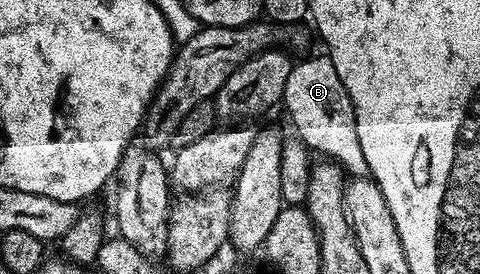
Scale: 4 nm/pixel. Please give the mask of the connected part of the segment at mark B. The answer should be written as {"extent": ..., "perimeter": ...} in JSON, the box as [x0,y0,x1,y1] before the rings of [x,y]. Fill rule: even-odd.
{"extent":[282,55,370,178],"perimeter":[[[320,55],[301,62],[298,60],[285,83],[282,102],[296,129],[296,136],[310,150],[317,150],[323,153],[322,156],[341,164],[352,178],[370,176],[357,138],[355,108],[330,57]]]}

